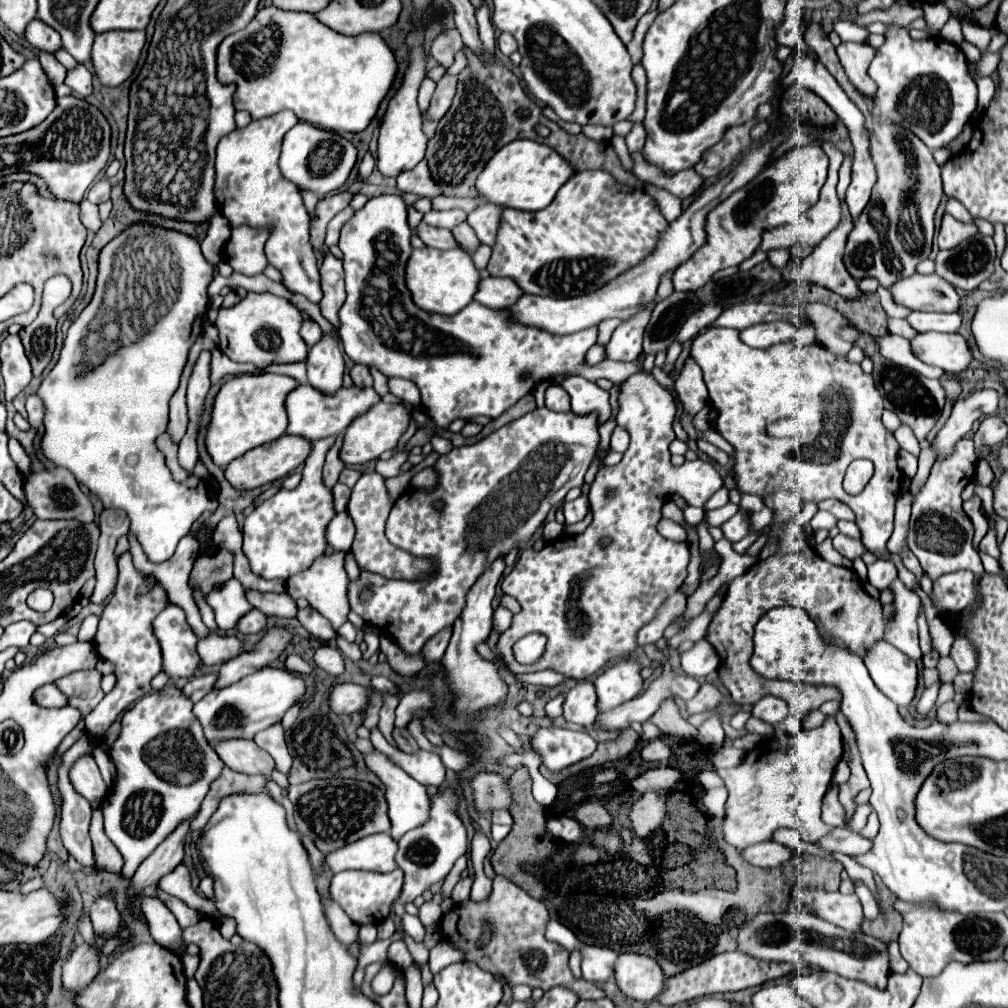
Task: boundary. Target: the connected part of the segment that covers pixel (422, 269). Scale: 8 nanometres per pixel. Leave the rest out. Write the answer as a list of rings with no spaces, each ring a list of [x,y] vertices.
[[[426,246],[422,250],[412,250],[406,268],[406,284],[420,308],[438,314],[458,314],[474,300],[474,292],[478,292],[480,284],[480,272],[474,268],[472,256],[466,250],[456,248],[442,252]]]

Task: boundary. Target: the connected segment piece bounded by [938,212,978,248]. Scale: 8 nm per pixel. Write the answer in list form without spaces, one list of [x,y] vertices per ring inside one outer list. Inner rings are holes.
[[[946,212],[942,218],[940,234],[938,234],[938,246],[940,248],[954,248],[956,244],[960,244],[964,238],[968,238],[974,232],[978,232],[974,224],[962,224],[960,220],[954,220],[954,216],[950,216]]]

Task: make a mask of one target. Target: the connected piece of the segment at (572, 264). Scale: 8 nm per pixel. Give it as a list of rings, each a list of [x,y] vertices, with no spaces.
[[[602,170],[574,172],[548,208],[538,212],[522,212],[514,208],[504,210],[498,238],[488,262],[488,272],[492,276],[514,278],[526,294],[558,298],[582,296],[606,286],[614,280],[614,276],[620,276],[622,272],[634,268],[634,264],[646,260],[646,256],[650,256],[650,252],[658,246],[658,240],[666,228],[668,222],[658,212],[656,200],[646,192],[618,184],[614,176]]]

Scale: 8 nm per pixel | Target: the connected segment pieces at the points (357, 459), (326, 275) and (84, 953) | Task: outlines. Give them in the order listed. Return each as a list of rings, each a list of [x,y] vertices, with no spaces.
[[[378,402],[374,408],[370,408],[370,412],[356,418],[354,424],[348,426],[348,430],[344,434],[344,444],[342,444],[342,450],[340,450],[340,458],[346,464],[352,464],[352,466],[366,464],[370,460],[378,460],[382,452],[394,450],[398,446],[398,440],[408,430],[410,420],[412,420],[412,412],[408,408],[404,408],[400,404]]]
[[[326,254],[324,264],[320,268],[320,276],[322,276],[322,288],[324,288],[324,298],[320,302],[322,316],[330,324],[338,326],[338,310],[344,304],[344,298],[346,298],[342,260],[332,256],[332,254]]]
[[[96,936],[96,946],[82,944],[66,960],[62,972],[62,988],[66,992],[78,994],[94,980],[98,972],[98,946],[102,946],[102,938]]]

